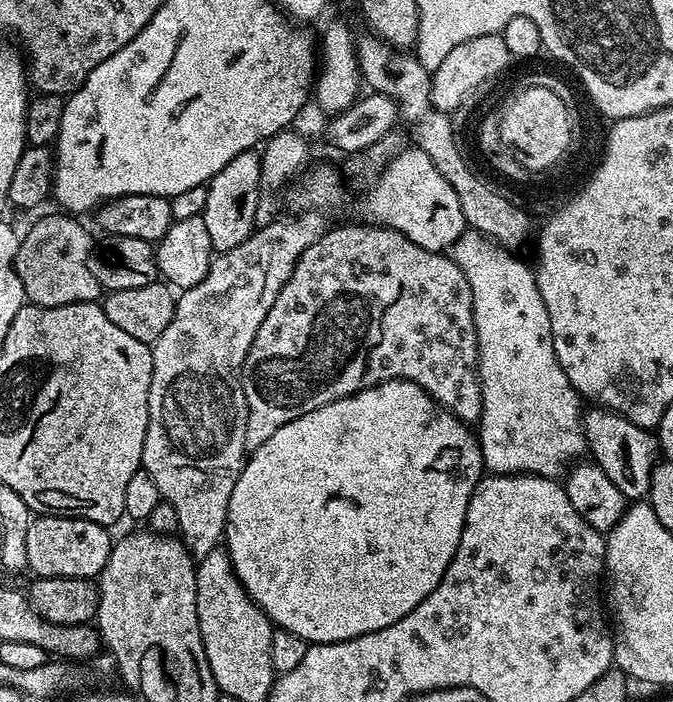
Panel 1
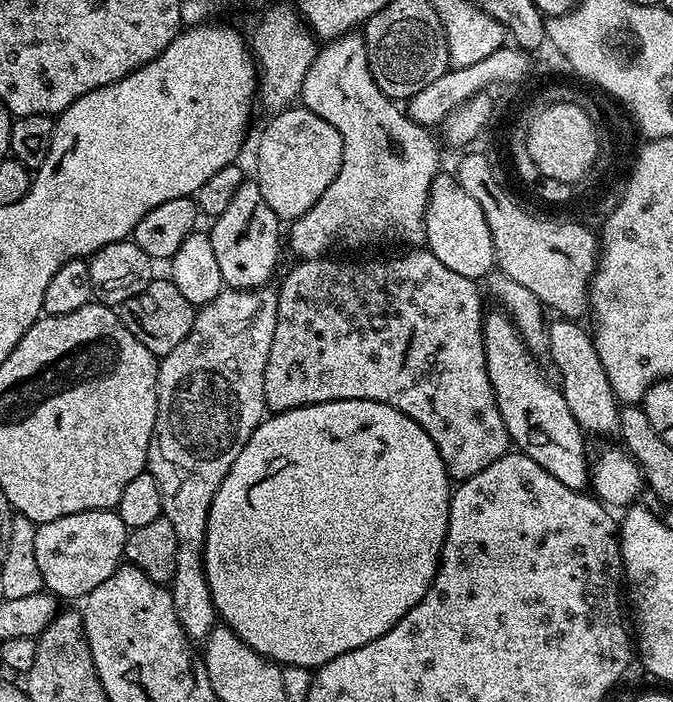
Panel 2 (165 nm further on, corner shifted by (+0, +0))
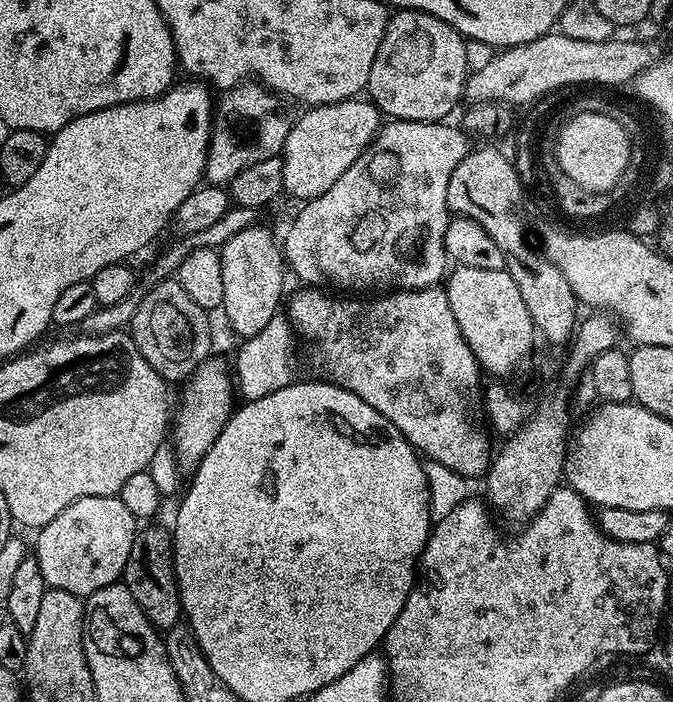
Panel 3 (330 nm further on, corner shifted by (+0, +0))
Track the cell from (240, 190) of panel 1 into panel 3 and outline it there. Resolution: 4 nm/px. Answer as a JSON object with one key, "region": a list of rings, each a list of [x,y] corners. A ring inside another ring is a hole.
{"region":[[[257,222],[242,230],[218,249],[222,262],[222,313],[240,338],[262,334],[270,318],[281,311],[285,299],[286,265],[282,244],[278,236],[270,229],[263,228],[262,224]]]}

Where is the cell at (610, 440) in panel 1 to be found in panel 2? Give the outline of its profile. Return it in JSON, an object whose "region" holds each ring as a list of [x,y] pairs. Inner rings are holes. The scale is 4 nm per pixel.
{"region":[[[556,318],[547,325],[548,346],[546,356],[552,359],[556,372],[560,375],[558,387],[566,398],[566,406],[570,406],[570,414],[574,414],[574,422],[584,429],[585,433],[604,436],[607,432],[615,433],[620,426],[620,409],[614,390],[610,386],[610,378],[606,378],[606,366],[602,366],[602,358],[598,358],[598,350],[594,346],[589,329],[584,328],[572,318]]]}

